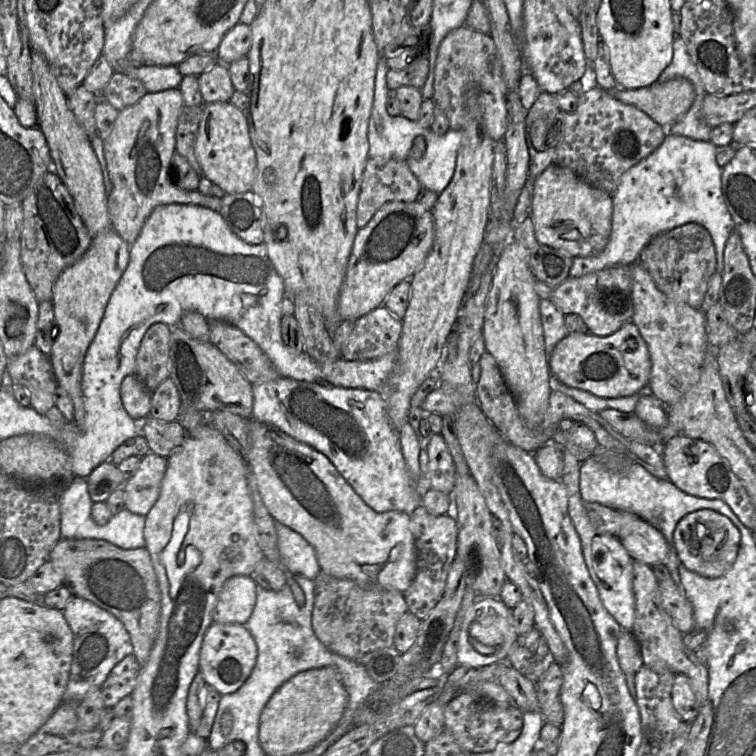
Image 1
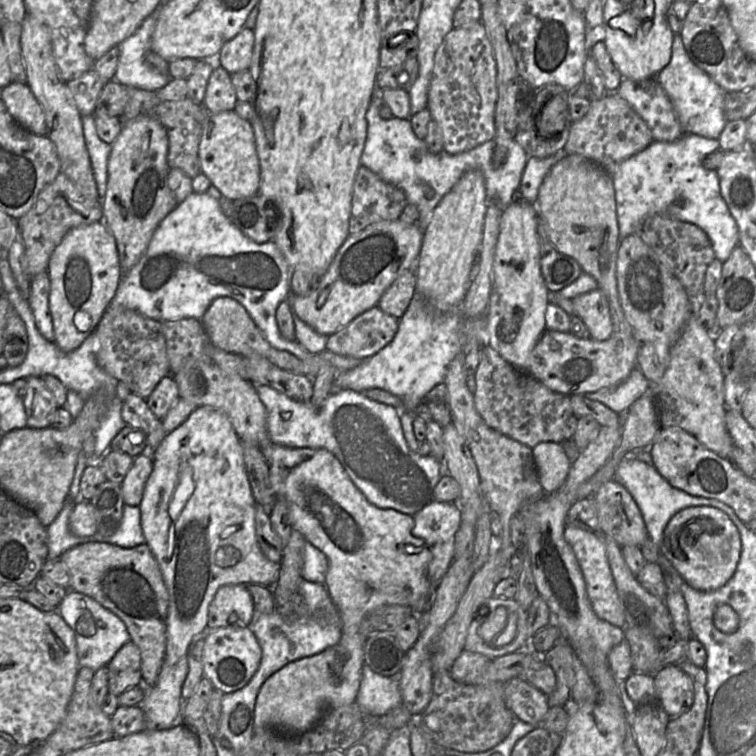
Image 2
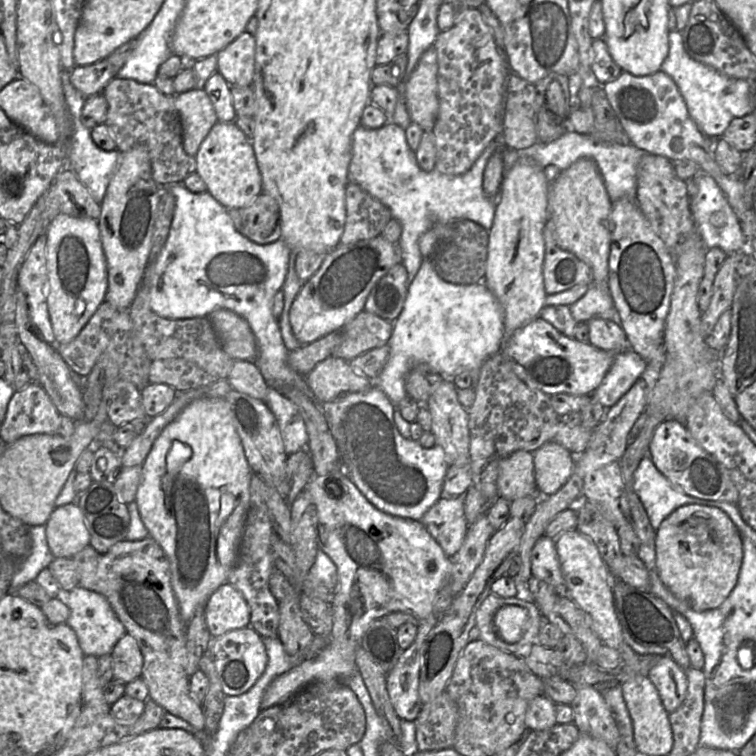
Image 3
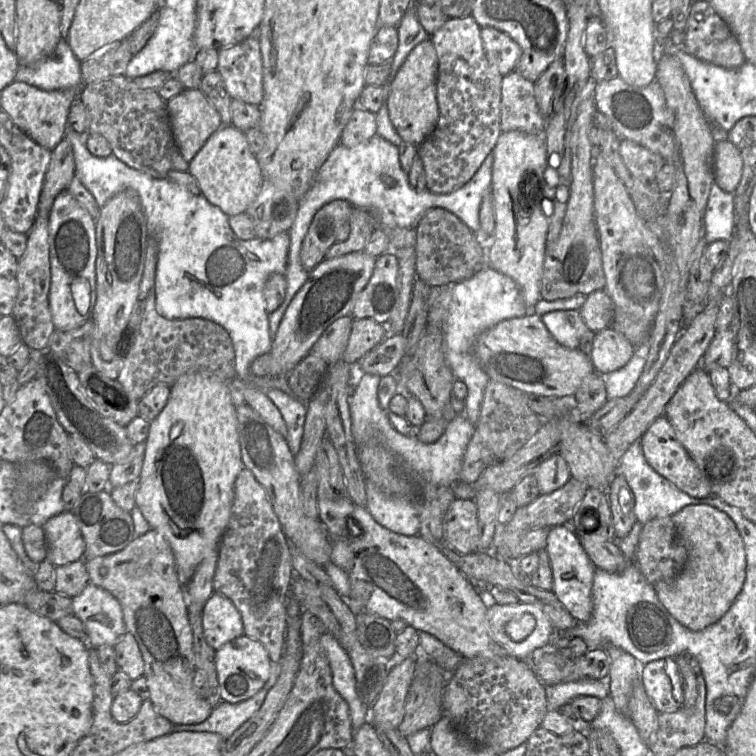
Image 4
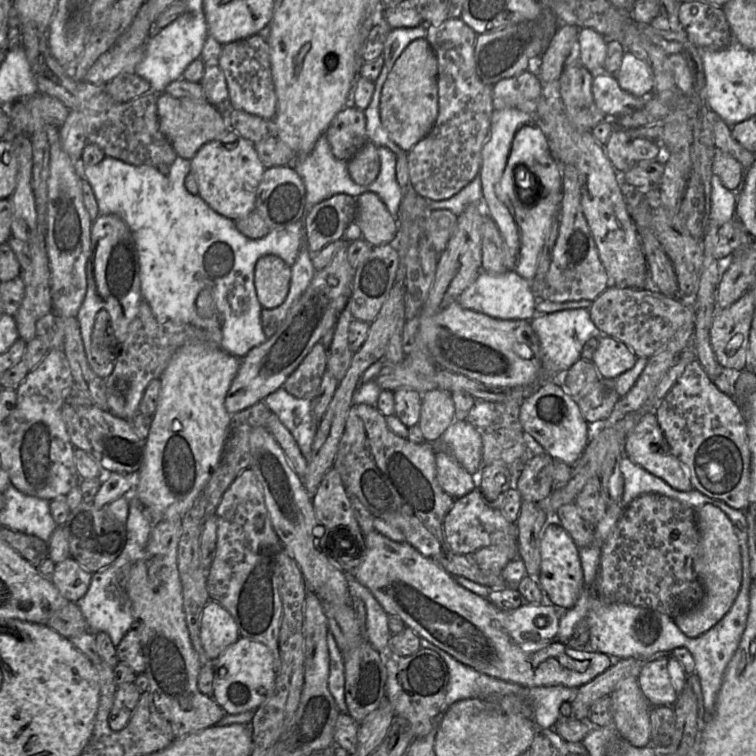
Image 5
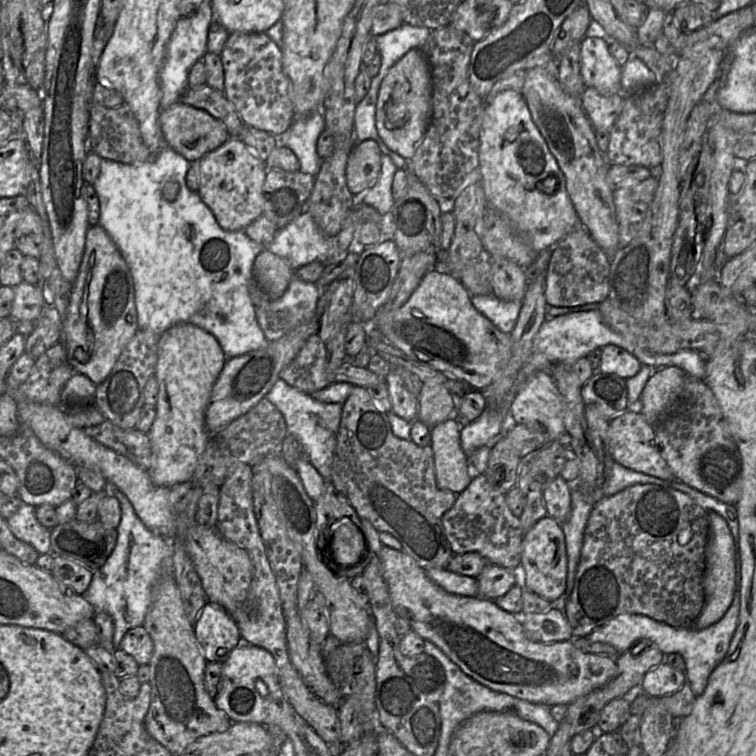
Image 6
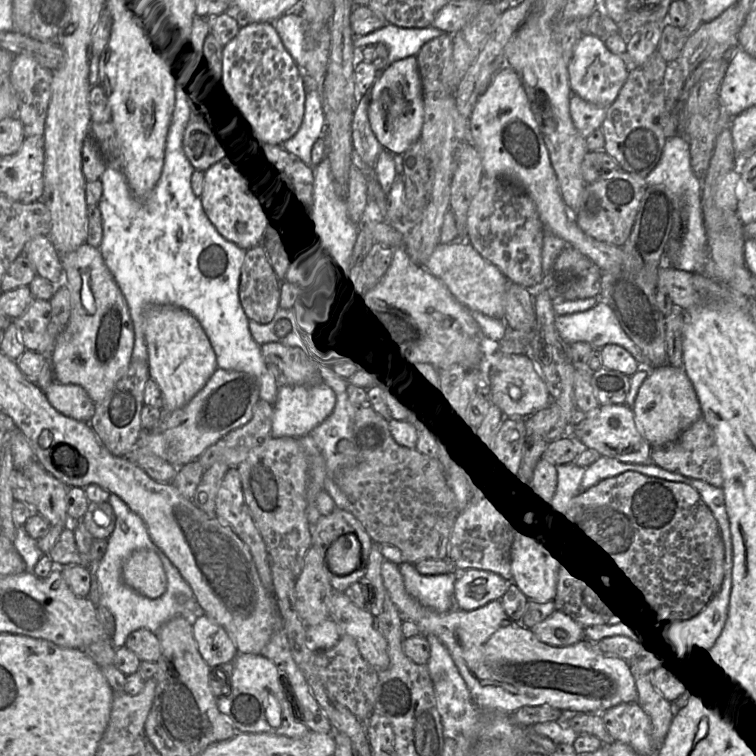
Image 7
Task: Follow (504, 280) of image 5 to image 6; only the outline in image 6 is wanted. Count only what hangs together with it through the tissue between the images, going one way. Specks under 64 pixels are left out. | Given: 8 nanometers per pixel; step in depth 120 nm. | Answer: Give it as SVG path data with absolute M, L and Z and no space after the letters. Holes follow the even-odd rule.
M493 293L471 295L470 300L476 310L504 333L510 333L513 330L522 308L522 301L506 301Z

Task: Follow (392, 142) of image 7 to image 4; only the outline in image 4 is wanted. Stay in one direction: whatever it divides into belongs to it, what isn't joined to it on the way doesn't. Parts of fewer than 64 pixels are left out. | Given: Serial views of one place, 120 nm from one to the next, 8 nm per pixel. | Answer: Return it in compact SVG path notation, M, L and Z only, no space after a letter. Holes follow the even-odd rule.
M425 39L408 54L392 80L387 97L389 118L403 141L419 146L433 132L439 118L438 58L433 42Z

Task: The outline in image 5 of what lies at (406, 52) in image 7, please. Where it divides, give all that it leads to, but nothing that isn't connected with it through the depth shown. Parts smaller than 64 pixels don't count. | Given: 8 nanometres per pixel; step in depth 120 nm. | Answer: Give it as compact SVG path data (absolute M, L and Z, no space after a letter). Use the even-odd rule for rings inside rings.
M420 24L416 27L392 28L384 43L382 57L383 67L379 75L389 74L394 63L399 58L404 49L414 40L425 38L427 35L427 25Z

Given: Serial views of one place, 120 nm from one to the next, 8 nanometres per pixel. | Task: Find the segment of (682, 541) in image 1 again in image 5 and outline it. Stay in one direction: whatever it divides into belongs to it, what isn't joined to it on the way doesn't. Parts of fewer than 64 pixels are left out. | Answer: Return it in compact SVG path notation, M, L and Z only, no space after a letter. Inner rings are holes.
M704 504L697 508L696 516L700 539L693 568L703 586L704 596L697 606L673 618L678 628L690 638L703 635L728 613L739 593L742 582L741 550L729 517L712 504Z

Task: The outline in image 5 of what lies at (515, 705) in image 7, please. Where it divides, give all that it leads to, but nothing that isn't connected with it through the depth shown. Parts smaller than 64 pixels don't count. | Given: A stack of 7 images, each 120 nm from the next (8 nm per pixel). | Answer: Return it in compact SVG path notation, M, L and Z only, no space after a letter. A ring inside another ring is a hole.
M375 530L364 536L362 563L350 578L369 589L374 598L389 616L399 617L420 638L453 656L474 670L525 687L555 686L579 688L605 672L614 662L614 657L595 651L577 651L555 639L539 649L522 648L516 644L504 628L504 611L489 599L481 597L461 586L446 570L423 556L407 542L395 542Z

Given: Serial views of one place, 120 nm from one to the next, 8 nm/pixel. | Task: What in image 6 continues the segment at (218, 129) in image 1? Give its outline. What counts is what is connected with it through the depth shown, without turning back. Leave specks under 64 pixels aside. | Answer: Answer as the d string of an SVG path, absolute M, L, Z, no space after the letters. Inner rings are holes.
M230 137L220 147L205 154L197 163L192 163L199 172L198 195L212 211L219 226L226 231L243 231L246 226L263 215L263 186L267 169L264 161L259 159L240 138Z

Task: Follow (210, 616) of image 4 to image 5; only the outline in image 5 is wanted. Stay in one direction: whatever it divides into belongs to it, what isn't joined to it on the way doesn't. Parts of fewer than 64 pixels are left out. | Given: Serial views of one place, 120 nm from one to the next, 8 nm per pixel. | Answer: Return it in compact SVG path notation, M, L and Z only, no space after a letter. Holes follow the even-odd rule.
M209 600L203 608L200 639L207 657L216 660L225 649L240 637L231 614L218 602Z

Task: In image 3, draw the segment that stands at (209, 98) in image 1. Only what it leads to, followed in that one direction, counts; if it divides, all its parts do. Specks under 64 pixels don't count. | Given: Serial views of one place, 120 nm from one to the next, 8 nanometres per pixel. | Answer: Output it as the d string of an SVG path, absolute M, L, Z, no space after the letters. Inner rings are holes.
M218 71L209 77L203 89L213 104L218 121L235 122L237 115L233 107L231 87Z

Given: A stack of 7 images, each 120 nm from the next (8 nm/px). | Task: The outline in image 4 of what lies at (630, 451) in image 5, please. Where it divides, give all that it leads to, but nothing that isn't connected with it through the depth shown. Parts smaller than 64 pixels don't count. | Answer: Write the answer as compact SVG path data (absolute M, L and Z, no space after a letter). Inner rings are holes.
M665 416L658 417L640 438L643 455L648 464L662 477L673 483L679 490L693 498L705 498L710 495L711 487L684 446L676 437L675 431Z

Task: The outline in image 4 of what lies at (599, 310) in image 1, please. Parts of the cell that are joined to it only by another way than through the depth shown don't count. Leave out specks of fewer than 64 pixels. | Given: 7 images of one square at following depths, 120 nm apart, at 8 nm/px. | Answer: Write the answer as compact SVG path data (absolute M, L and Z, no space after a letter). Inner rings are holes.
M611 327L595 333L591 362L595 371L605 376L625 366L635 353L635 347Z

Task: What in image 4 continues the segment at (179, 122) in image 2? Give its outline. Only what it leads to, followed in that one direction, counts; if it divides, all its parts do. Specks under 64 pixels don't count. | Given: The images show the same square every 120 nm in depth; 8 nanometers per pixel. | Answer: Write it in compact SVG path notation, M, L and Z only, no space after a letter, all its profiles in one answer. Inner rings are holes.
M118 75L83 85L77 100L86 107L89 116L88 133L103 136L110 144L112 154L120 161L157 179L167 178L170 171L188 171L189 162L179 152L173 136L167 103L156 90L141 89L132 79Z

